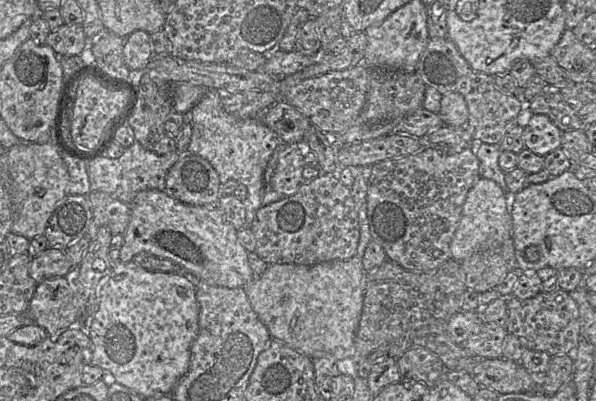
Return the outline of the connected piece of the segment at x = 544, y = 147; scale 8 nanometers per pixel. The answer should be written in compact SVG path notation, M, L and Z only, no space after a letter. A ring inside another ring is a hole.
M533 114L523 131L525 148L545 157L555 149L561 148L562 133L564 132L547 115Z

